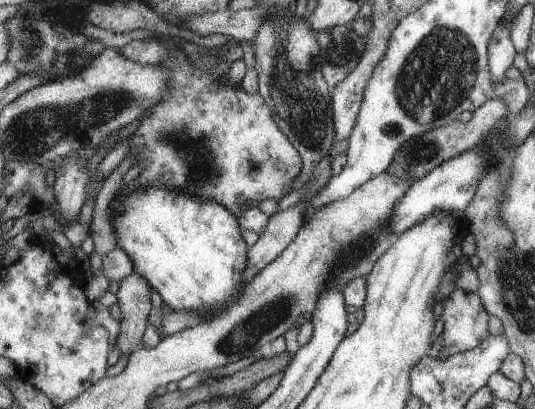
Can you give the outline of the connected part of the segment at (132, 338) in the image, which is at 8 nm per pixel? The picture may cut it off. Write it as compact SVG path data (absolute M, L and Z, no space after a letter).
M136 271L131 272L123 280L120 280L120 286L116 291L116 304L120 309L120 328L116 336L116 348L119 353L119 365L116 369L124 367L128 355L131 352L135 352L137 348L141 347L141 335L143 335L143 329L145 329L145 320L148 319L148 315L153 308L149 301L149 289L150 285L148 281L139 275Z

